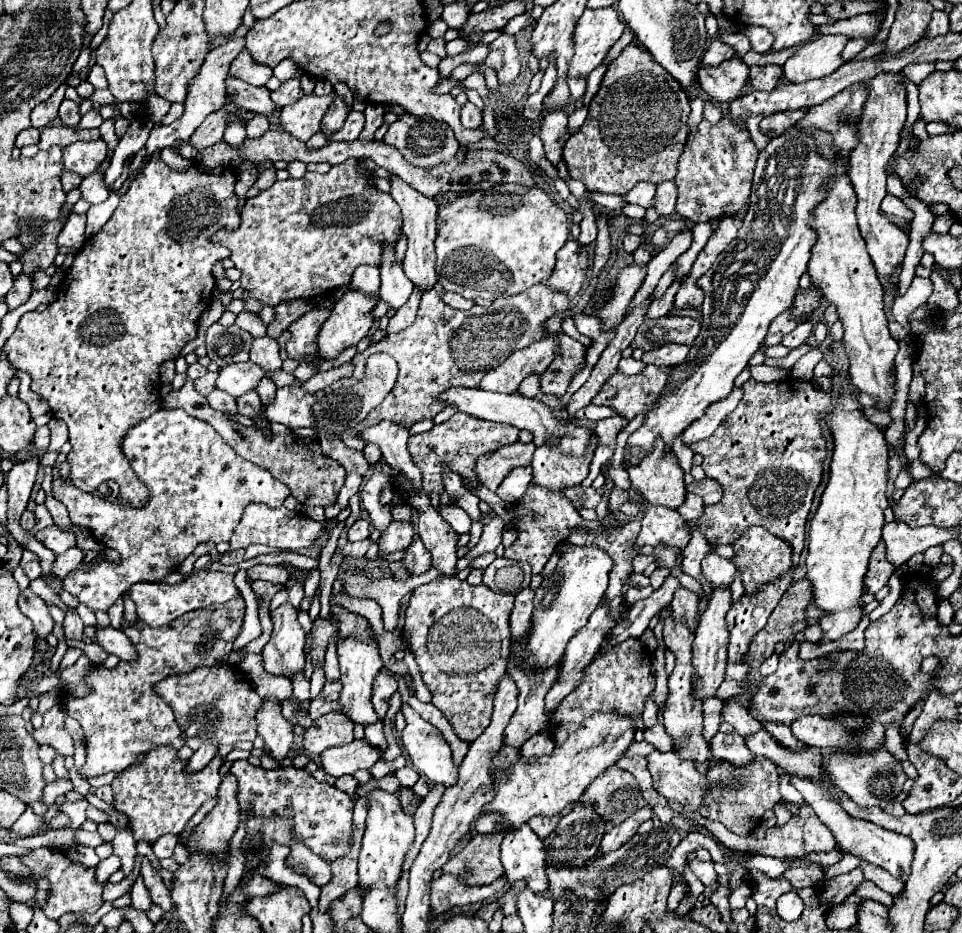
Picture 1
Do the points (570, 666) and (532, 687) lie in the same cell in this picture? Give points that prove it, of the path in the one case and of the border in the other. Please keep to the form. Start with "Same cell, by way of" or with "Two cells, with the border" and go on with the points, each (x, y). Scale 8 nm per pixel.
Two cells, with the border (551, 718), (545, 713), (544, 698), (546, 697), (547, 691), (551, 688), (551, 685), (556, 681), (559, 665)

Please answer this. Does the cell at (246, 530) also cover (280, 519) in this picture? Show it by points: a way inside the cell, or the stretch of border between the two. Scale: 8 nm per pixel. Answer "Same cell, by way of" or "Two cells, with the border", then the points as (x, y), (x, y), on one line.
Same cell, by way of (259, 516)

